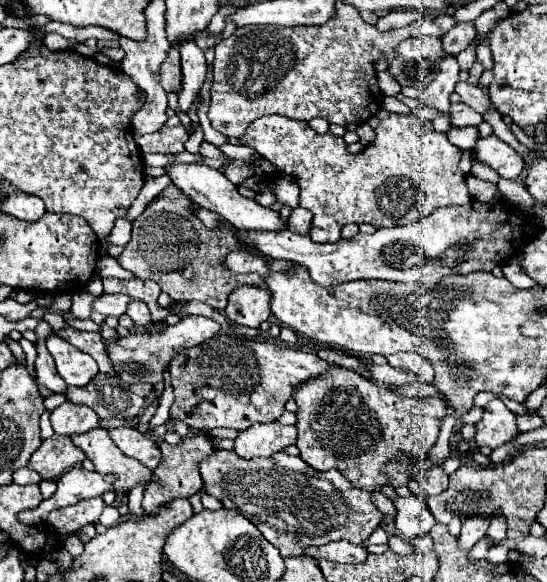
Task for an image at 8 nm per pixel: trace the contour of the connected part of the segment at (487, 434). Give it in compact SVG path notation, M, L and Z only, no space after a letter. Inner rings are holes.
M493 399L477 423L475 443L479 447L487 445L491 449L497 449L505 443L511 443L519 435L517 429L517 417L505 407L501 399Z

